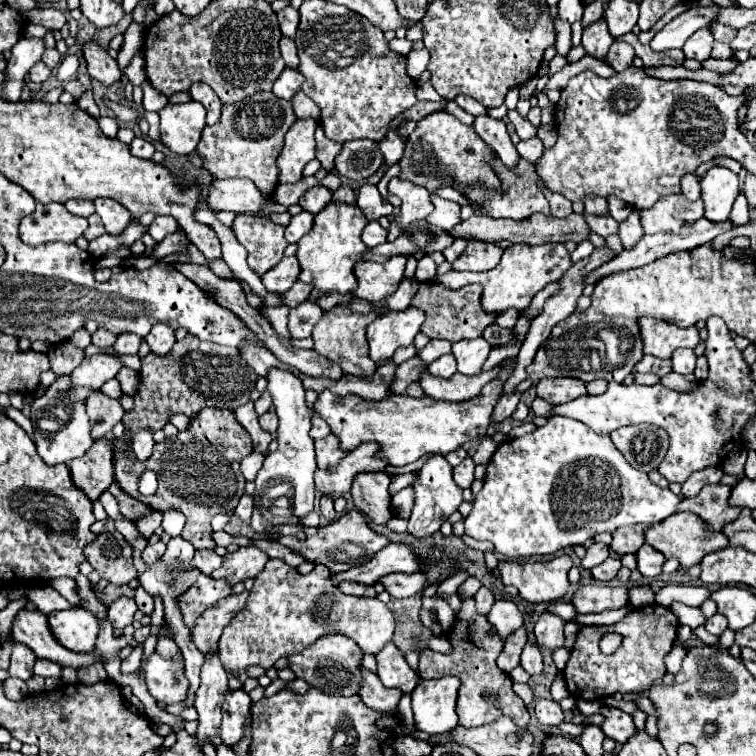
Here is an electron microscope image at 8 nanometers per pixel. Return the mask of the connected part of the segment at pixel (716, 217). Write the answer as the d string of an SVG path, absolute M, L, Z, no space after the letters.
M712 168L702 178L702 200L706 204L706 220L726 222L736 196L740 194L738 176L728 168Z

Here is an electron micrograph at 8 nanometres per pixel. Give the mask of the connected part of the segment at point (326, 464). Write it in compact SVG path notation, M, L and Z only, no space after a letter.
M332 434L322 440L316 440L314 446L316 446L318 468L334 468L346 456L346 452L340 448L340 440Z

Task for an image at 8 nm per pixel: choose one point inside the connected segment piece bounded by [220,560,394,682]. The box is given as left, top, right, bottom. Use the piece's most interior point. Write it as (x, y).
(285, 612)

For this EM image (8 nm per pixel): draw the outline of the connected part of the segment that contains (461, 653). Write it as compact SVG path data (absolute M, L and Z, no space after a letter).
M462 598L462 606L456 612L454 626L446 632L448 642L452 644L450 654L438 654L428 648L420 650L420 666L418 674L424 676L456 676L460 678L460 690L458 690L458 718L460 726L464 728L476 728L488 722L494 722L500 716L510 716L520 728L528 726L528 710L524 702L514 694L512 680L508 674L504 674L496 666L496 658L504 648L504 640L500 640L498 634L490 636L492 626L488 624L488 618L476 612L474 598Z

